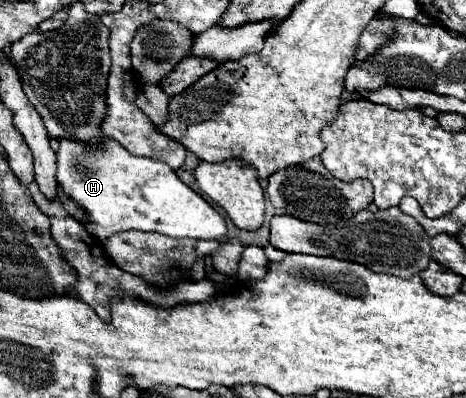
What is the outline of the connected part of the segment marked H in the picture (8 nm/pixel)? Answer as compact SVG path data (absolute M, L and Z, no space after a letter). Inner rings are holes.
M59 138L57 152L57 184L63 194L79 204L87 218L83 220L85 230L95 236L99 242L105 242L115 232L125 230L143 230L143 232L159 232L171 238L195 238L195 240L225 240L227 222L225 218L209 206L197 192L189 190L187 184L179 180L179 176L165 162L155 158L143 158L129 154L119 142L111 138L101 138L99 142L83 142L71 138Z

